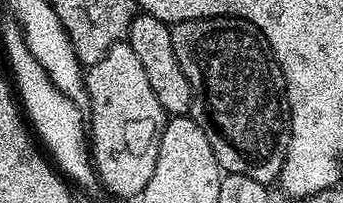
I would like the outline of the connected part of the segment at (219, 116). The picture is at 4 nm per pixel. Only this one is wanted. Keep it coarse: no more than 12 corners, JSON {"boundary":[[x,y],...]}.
{"boundary":[[230,17],[173,23],[191,117],[221,172],[275,184],[284,74]]}

